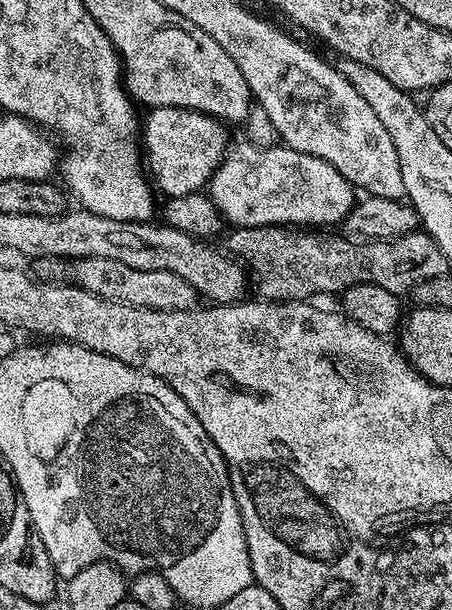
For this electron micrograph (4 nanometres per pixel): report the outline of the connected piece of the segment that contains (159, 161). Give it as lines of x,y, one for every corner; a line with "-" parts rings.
153,107
146,114
141,123
141,147
154,186
167,197
202,192
229,150
223,120
180,107

